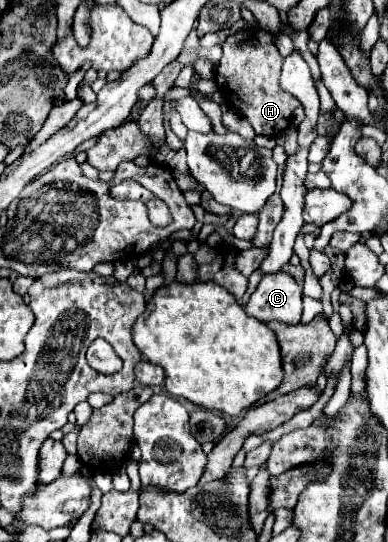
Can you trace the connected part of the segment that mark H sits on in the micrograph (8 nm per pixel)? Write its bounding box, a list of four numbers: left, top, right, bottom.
[215,29,299,137]

